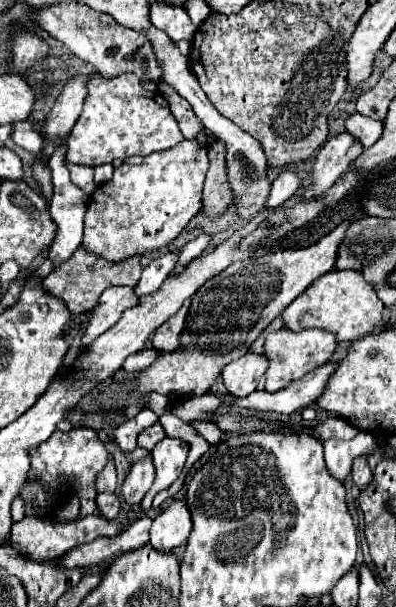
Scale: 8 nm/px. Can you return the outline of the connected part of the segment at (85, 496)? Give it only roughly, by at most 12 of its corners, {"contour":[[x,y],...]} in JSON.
{"contour":[[56,430],[30,452],[28,478],[80,496],[98,514],[94,478],[108,450],[94,430]]}

